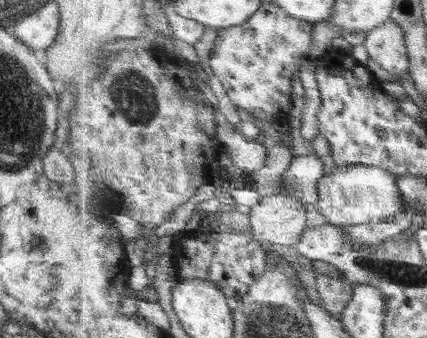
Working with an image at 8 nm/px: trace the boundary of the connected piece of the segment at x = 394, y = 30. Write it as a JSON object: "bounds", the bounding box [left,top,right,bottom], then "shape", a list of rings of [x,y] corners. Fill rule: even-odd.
{"bounds":[364,20,411,79],"shape":[[[396,20],[387,21],[386,24],[368,32],[364,44],[370,57],[392,75],[398,75],[400,79],[411,75],[406,30]]]}

